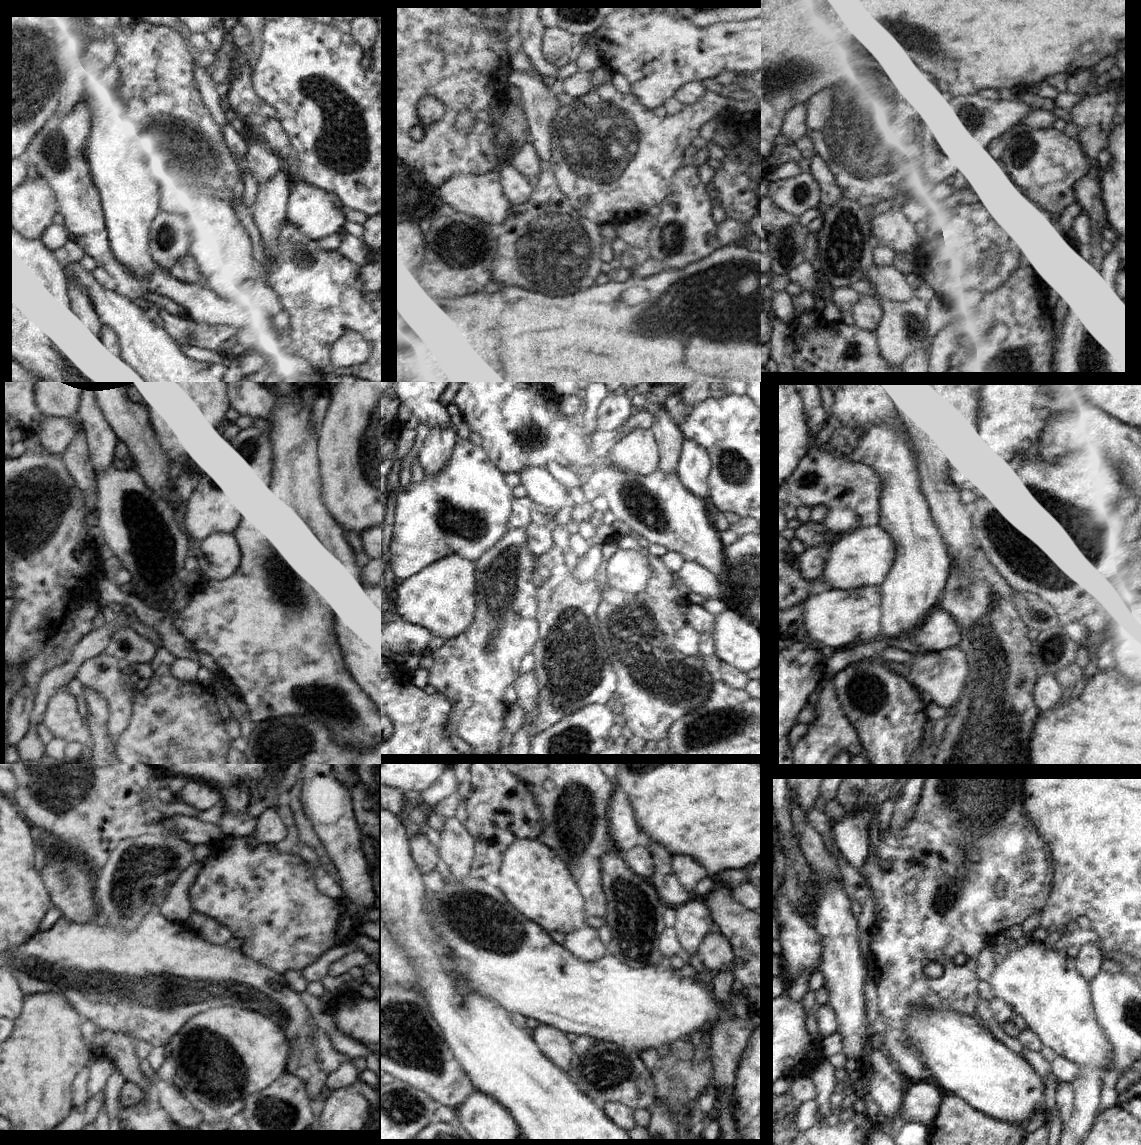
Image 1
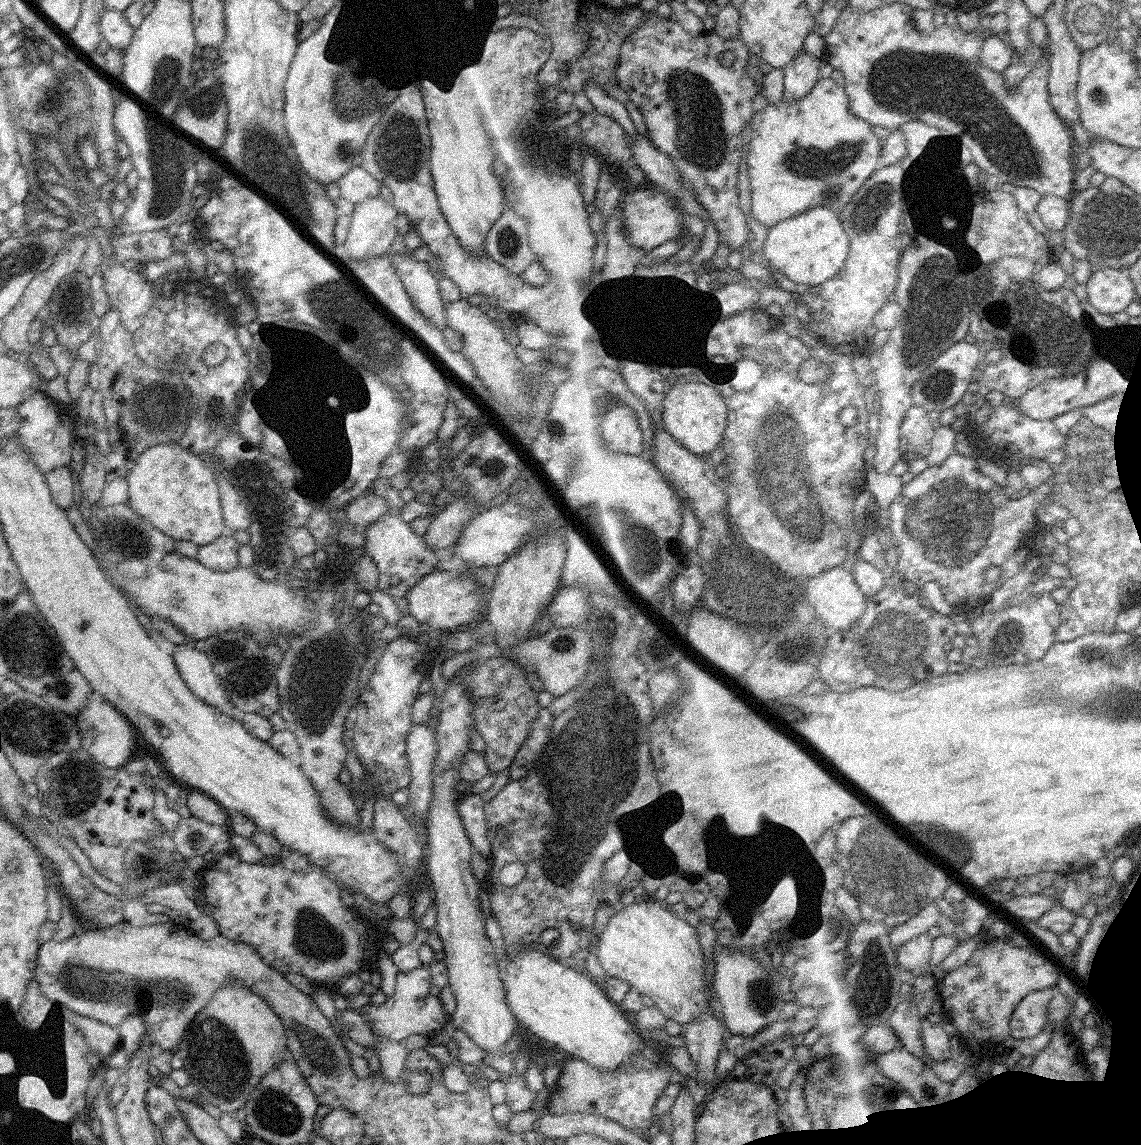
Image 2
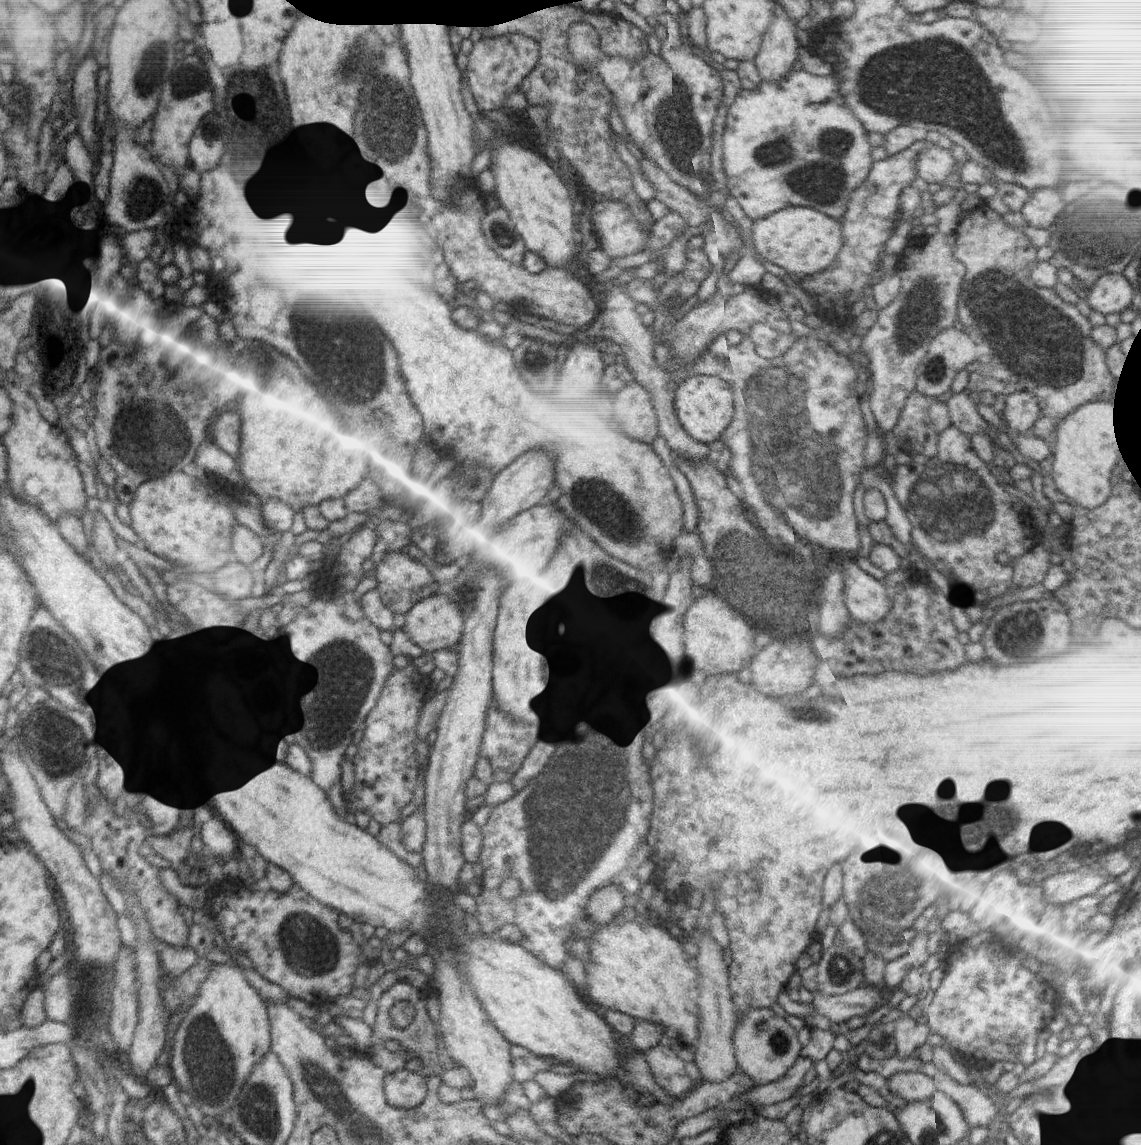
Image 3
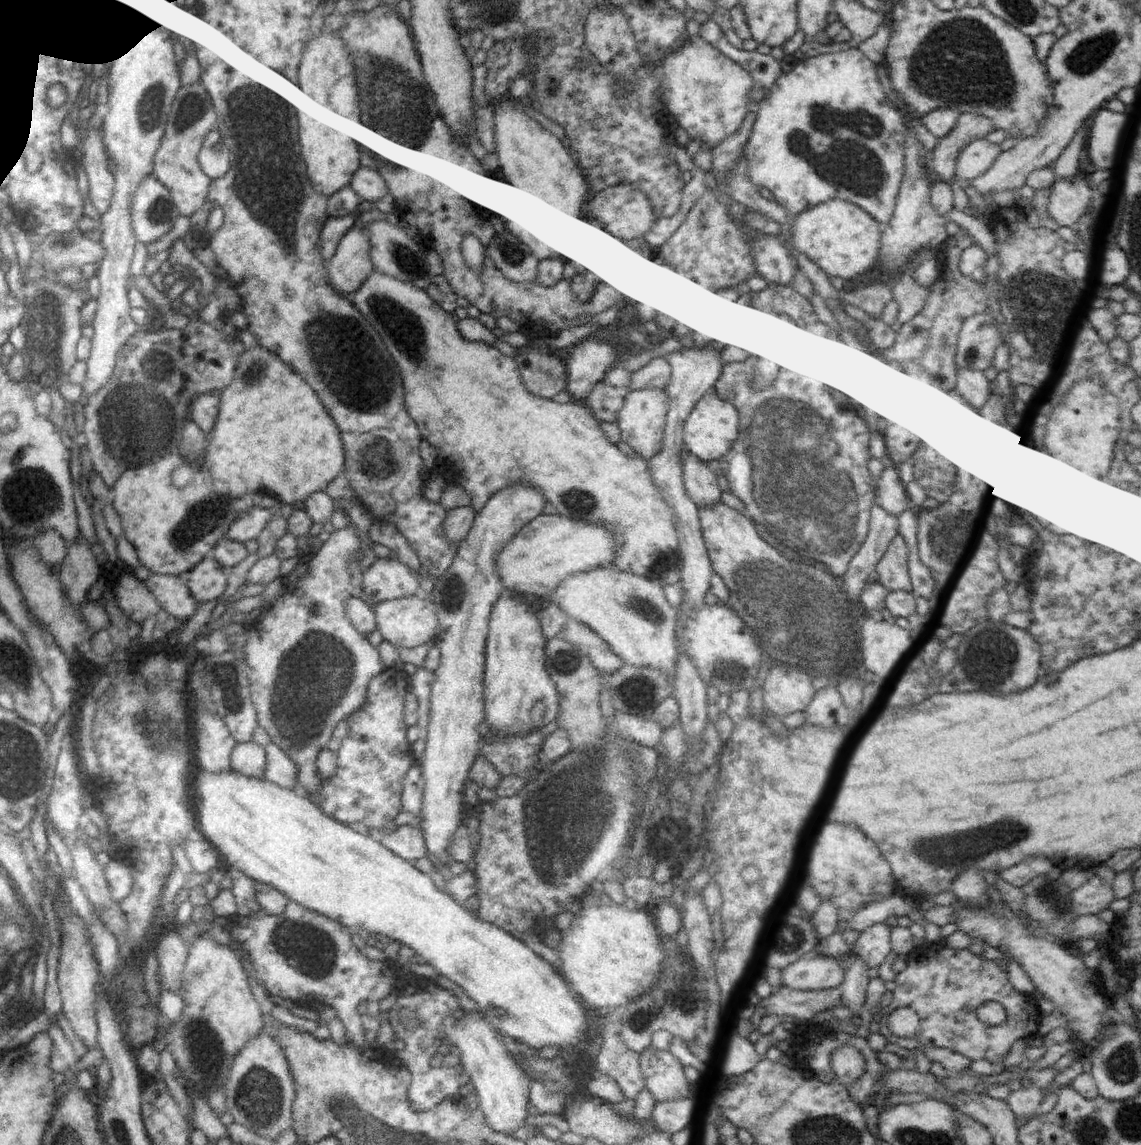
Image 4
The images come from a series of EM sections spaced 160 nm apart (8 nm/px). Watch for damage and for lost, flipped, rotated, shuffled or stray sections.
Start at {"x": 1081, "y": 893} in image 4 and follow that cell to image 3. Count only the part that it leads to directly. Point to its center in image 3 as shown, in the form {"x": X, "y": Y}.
{"x": 1062, "y": 888}

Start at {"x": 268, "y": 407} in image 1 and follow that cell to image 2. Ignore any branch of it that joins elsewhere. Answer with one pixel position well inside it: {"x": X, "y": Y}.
{"x": 208, "y": 11}

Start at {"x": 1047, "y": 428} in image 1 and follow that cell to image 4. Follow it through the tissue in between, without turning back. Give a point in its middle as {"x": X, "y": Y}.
{"x": 641, "y": 420}

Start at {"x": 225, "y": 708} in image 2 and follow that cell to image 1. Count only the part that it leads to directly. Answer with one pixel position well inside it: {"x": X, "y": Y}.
{"x": 553, "y": 1043}

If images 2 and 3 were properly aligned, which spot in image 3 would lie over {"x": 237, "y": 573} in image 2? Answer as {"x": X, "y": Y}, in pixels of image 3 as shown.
{"x": 247, "y": 594}

